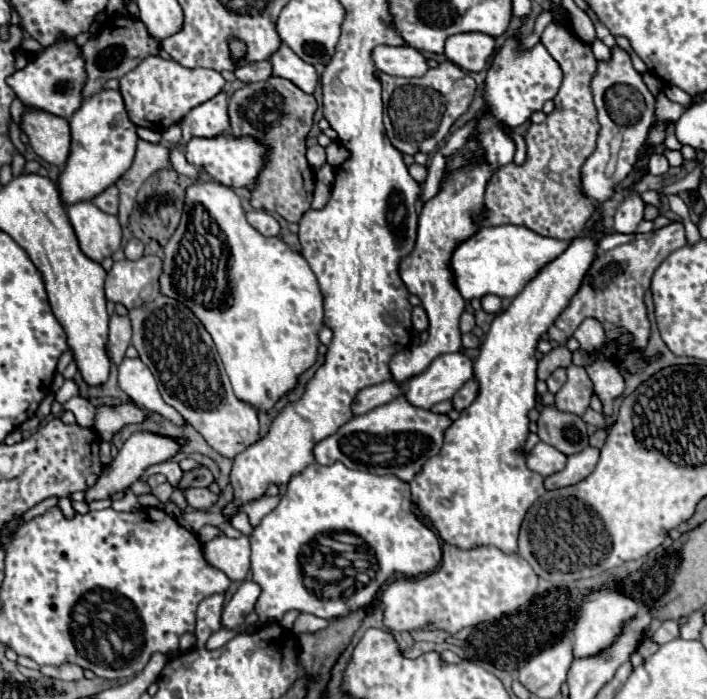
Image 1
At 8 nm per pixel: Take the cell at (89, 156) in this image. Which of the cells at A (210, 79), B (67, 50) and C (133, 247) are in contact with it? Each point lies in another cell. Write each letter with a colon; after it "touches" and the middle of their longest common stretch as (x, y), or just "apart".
A: touches (125, 109)
B: touches (76, 110)
C: apart

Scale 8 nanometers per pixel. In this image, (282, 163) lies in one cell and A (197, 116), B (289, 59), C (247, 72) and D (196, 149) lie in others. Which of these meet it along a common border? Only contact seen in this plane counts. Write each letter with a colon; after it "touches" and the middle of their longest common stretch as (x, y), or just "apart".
A: touches (228, 115)
B: touches (293, 83)
C: touches (258, 81)
D: touches (261, 159)

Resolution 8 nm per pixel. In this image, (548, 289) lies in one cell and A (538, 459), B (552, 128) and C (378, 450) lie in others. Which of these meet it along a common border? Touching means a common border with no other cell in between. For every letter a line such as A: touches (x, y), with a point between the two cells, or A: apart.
A: touches (531, 469)
B: touches (574, 236)
C: touches (435, 455)

